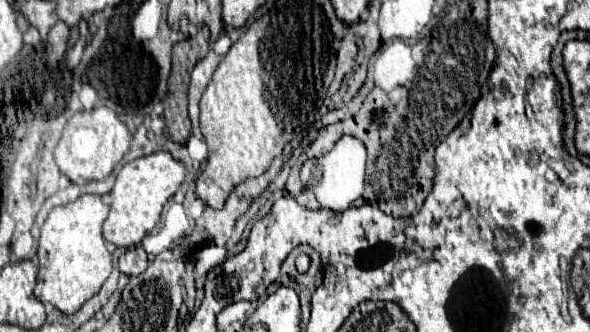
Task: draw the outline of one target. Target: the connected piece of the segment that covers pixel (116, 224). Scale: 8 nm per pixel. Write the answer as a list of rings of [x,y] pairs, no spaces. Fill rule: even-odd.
[[[159,150],[137,160],[131,160],[121,166],[113,190],[109,192],[111,210],[103,224],[103,238],[115,246],[137,246],[147,232],[159,222],[163,204],[179,190],[181,182],[187,176],[183,162],[175,160],[171,152]]]

